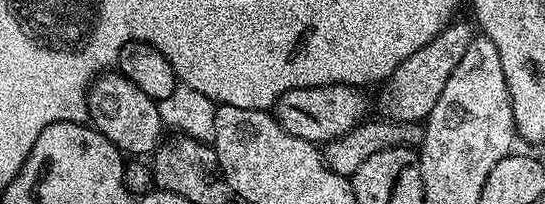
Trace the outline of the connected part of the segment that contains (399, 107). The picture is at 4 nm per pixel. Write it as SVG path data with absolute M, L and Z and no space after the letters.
M452 22L428 46L420 46L412 58L404 58L400 66L396 66L393 74L381 85L382 97L378 104L382 107L381 115L387 120L406 120L409 124L417 124L425 121L426 115L436 106L436 98L440 98L440 93L444 90L448 78L452 78L452 70L456 70L456 65L460 63L460 58L464 58L464 53L468 46L476 39L476 32L473 27L466 24Z

